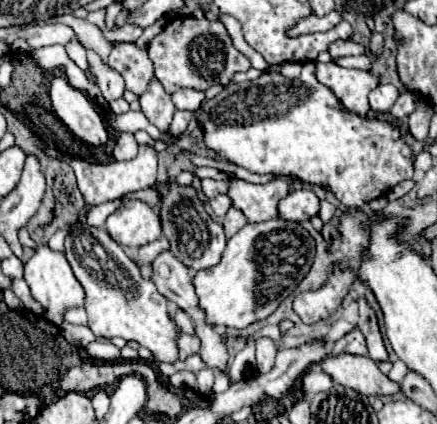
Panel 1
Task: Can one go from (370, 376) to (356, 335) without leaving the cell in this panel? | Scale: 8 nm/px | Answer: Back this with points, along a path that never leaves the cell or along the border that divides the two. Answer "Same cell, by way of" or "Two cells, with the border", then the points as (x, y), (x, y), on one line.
Two cells, with the border (329, 353), (333, 355), (348, 353), (353, 355), (368, 356)

